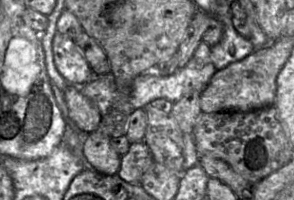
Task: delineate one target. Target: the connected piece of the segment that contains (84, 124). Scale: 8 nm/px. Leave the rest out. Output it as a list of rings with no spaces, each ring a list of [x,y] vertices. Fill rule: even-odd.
[[[69,85],[64,90],[69,118],[80,130],[91,133],[100,127],[102,115],[96,104],[80,92],[79,87]]]

